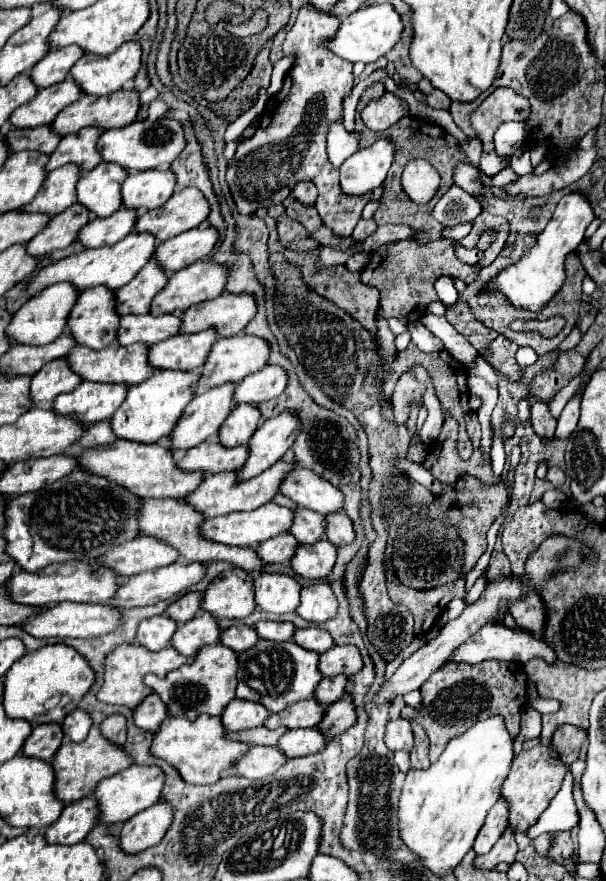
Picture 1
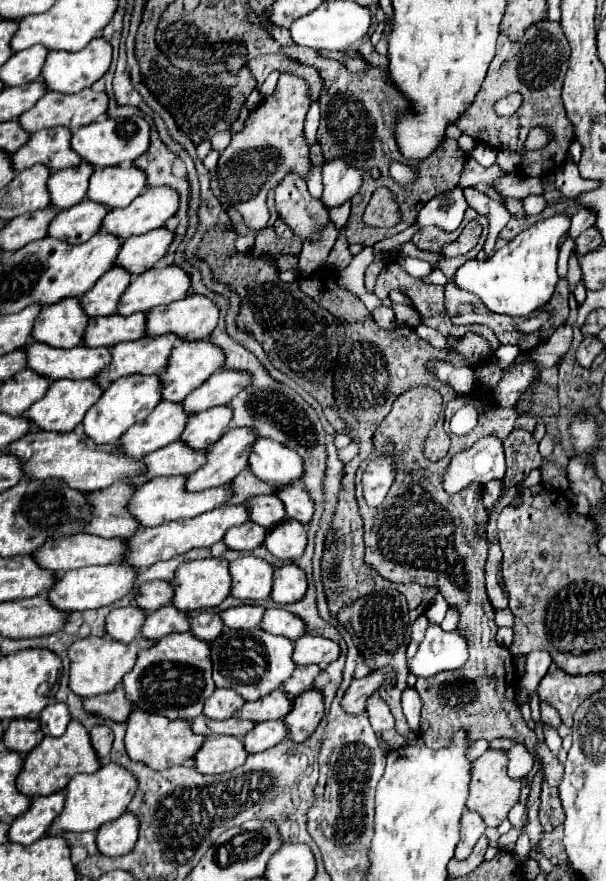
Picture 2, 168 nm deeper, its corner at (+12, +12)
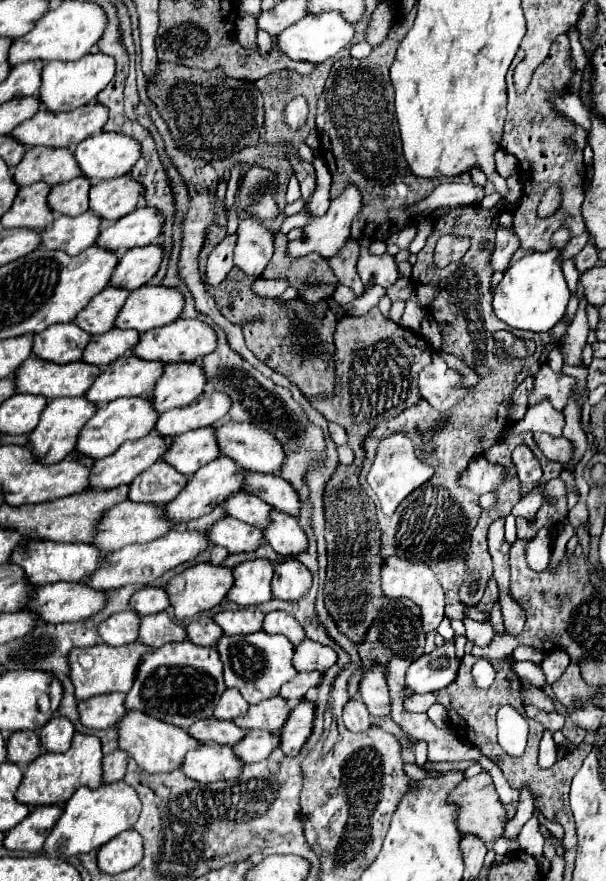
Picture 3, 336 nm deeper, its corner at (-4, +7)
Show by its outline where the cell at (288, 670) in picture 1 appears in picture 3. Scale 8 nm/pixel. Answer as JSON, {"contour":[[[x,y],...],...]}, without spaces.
{"contour":[[[264,631],[252,635],[224,635],[216,649],[224,663],[226,687],[238,689],[242,697],[252,705],[278,695],[280,687],[298,675],[292,665],[294,643],[284,635],[268,635]]]}

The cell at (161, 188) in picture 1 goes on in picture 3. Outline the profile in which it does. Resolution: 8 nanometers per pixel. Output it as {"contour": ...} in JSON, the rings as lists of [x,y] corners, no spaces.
{"contour":[[[130,175],[116,177],[116,181],[96,181],[90,189],[90,209],[102,219],[120,219],[142,203],[144,191],[144,185]]]}

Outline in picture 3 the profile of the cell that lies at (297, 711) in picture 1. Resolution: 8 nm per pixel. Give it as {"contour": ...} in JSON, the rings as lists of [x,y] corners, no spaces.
{"contour":[[[280,695],[272,697],[270,701],[262,701],[260,705],[250,705],[248,713],[234,723],[246,729],[264,729],[270,733],[280,733],[284,723],[288,721],[292,709],[288,707],[286,699]]]}

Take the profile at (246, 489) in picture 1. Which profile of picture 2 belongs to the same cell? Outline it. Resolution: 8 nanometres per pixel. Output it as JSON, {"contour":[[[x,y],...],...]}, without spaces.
{"contour":[[[170,476],[170,478],[150,480],[142,488],[136,488],[136,492],[132,494],[132,498],[126,504],[130,516],[142,526],[158,526],[158,524],[166,524],[166,522],[172,522],[172,520],[194,518],[194,516],[204,514],[212,508],[224,506],[230,500],[230,488],[228,486],[220,486],[220,488],[212,488],[212,490],[206,490],[206,492],[190,494],[190,492],[184,490],[184,482],[186,482],[184,476]]]}

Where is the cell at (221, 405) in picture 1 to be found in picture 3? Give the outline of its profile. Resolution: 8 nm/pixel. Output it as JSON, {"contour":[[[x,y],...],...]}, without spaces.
{"contour":[[[152,431],[136,441],[126,441],[116,453],[94,463],[90,485],[98,489],[110,489],[122,483],[130,485],[138,473],[164,459],[166,449],[170,449],[170,441],[172,439],[160,435],[158,431]]]}

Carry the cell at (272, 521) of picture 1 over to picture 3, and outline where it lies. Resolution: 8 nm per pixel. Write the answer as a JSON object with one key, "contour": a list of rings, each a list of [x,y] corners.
{"contour":[[[172,529],[170,533],[166,533],[160,539],[142,543],[142,545],[126,545],[124,549],[118,549],[114,553],[110,553],[106,557],[104,565],[100,565],[100,569],[96,569],[96,573],[88,579],[88,583],[94,589],[104,589],[104,591],[118,589],[118,587],[128,585],[128,583],[148,585],[156,577],[160,577],[162,573],[178,567],[180,563],[196,559],[208,545],[210,545],[210,539],[208,539],[206,531],[188,531],[188,529],[180,531],[180,529]]]}

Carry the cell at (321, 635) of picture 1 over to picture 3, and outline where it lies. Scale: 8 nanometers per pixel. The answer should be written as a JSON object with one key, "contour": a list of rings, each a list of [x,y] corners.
{"contour":[[[272,611],[266,615],[264,619],[264,631],[266,633],[282,633],[286,635],[290,641],[294,641],[294,645],[300,645],[306,639],[304,627],[288,613],[284,611]]]}

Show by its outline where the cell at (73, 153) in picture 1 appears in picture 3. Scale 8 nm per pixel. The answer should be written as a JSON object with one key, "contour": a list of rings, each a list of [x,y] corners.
{"contour":[[[30,147],[14,169],[14,181],[18,185],[32,185],[36,181],[46,181],[48,185],[72,181],[80,177],[80,165],[76,165],[76,157],[72,157],[70,149],[54,149],[54,147]]]}

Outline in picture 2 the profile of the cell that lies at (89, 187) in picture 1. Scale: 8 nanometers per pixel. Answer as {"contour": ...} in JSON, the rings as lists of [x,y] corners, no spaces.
{"contour":[[[84,162],[76,168],[52,172],[46,182],[46,188],[50,194],[50,204],[60,210],[66,210],[66,208],[82,202],[86,198],[90,174],[92,174],[92,166],[88,166]]]}

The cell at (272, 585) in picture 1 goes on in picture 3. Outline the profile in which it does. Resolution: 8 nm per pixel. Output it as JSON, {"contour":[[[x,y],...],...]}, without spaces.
{"contour":[[[268,559],[244,561],[234,567],[234,587],[228,593],[230,601],[270,601],[274,565]]]}

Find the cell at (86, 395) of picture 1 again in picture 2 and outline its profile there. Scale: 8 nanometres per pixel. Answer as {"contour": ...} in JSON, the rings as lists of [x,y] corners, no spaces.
{"contour":[[[56,380],[48,386],[42,400],[34,402],[24,416],[28,416],[28,420],[32,420],[32,424],[36,424],[40,430],[72,432],[82,422],[88,408],[100,400],[100,396],[102,388],[94,380]]]}

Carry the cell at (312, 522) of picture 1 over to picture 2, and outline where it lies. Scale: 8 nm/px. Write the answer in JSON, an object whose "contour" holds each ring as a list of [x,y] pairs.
{"contour":[[[272,494],[270,496],[252,496],[250,500],[244,502],[244,506],[250,510],[250,520],[268,530],[286,518],[282,502]]]}

